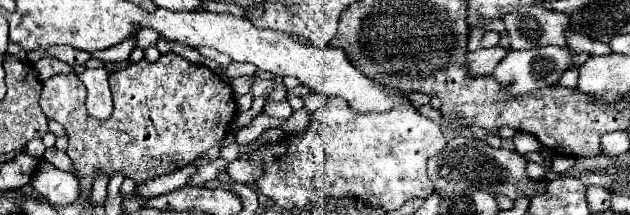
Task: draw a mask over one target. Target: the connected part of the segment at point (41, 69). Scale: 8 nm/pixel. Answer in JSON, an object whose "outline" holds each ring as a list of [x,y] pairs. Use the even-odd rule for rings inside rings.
{"outline":[[[42,57],[38,63],[34,63],[34,69],[38,71],[40,81],[46,81],[46,79],[58,75],[58,73],[66,73],[66,75],[68,75],[68,73],[74,71],[72,65],[60,61],[60,59],[56,59],[56,57]]]}

